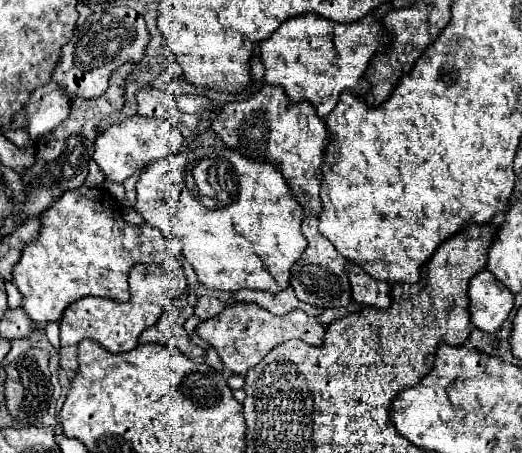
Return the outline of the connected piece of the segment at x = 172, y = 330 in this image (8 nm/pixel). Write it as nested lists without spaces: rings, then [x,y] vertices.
[[[169,308],[161,314],[155,326],[147,328],[139,336],[139,342],[141,344],[169,344],[173,348],[179,348],[183,354],[187,354],[187,358],[195,362],[203,362],[205,350],[189,340],[189,334],[185,332],[183,322],[185,322],[185,316],[177,308]]]

